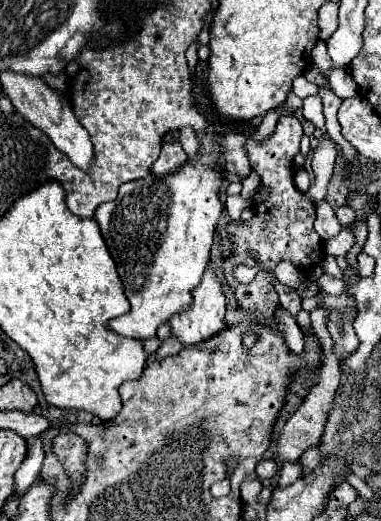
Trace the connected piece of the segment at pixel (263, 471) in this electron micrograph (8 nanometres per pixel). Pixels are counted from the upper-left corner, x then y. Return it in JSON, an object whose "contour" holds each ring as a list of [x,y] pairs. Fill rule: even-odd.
{"contour":[[[262,460],[262,462],[258,464],[258,468],[256,468],[256,474],[258,474],[260,480],[272,478],[272,476],[276,476],[276,472],[278,472],[278,466],[276,466],[274,460]]]}

